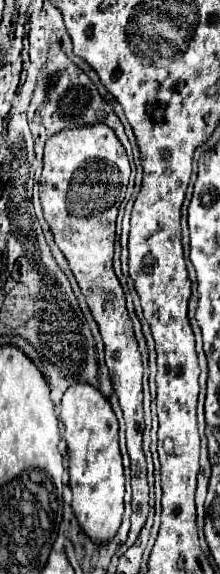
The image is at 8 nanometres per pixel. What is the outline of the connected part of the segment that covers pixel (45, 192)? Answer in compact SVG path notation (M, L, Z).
M102 123L62 129L44 145L44 167L40 175L40 203L54 243L64 253L84 297L100 327L106 365L122 407L126 423L126 447L132 469L132 513L148 513L146 457L142 451L142 359L134 339L132 321L126 311L124 291L112 269L114 225L118 207L126 195L130 165L116 133Z

